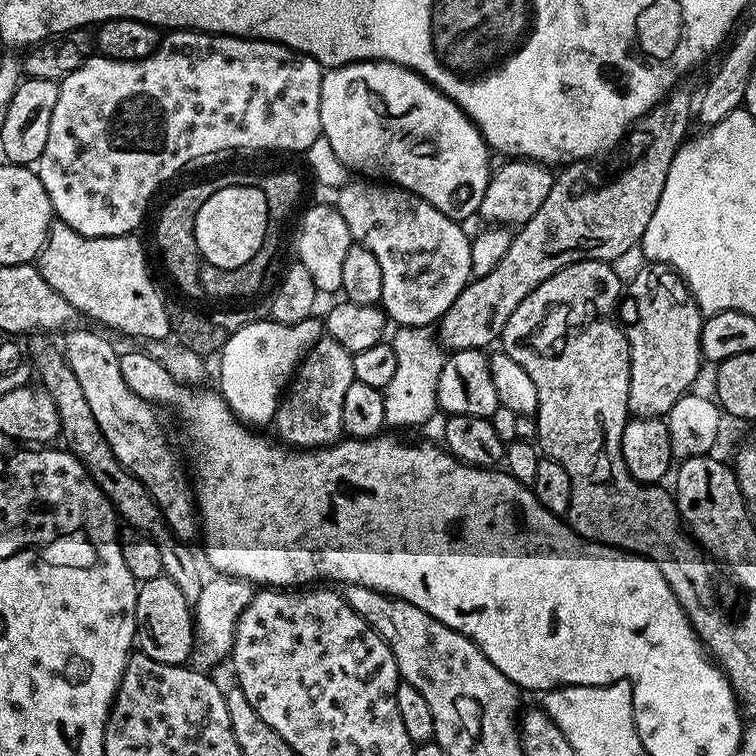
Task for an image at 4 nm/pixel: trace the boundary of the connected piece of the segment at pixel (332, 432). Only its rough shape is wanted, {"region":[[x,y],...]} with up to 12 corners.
{"region":[[329,336],[304,356],[276,410],[285,445],[344,432],[353,353]]}

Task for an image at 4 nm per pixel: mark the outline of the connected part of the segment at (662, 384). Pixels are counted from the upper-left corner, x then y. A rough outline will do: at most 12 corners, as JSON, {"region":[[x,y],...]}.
{"region":[[673,268],[626,284],[628,411],[667,417],[700,376],[705,317]]}

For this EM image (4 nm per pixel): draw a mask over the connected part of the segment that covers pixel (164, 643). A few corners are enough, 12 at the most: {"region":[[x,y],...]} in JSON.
{"region":[[163,574],[136,589],[136,644],[187,665],[194,612]]}

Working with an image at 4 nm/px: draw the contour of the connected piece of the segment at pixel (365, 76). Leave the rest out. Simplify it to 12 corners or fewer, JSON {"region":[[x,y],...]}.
{"region":[[327,69],[345,168],[465,222],[490,149],[419,72]]}

